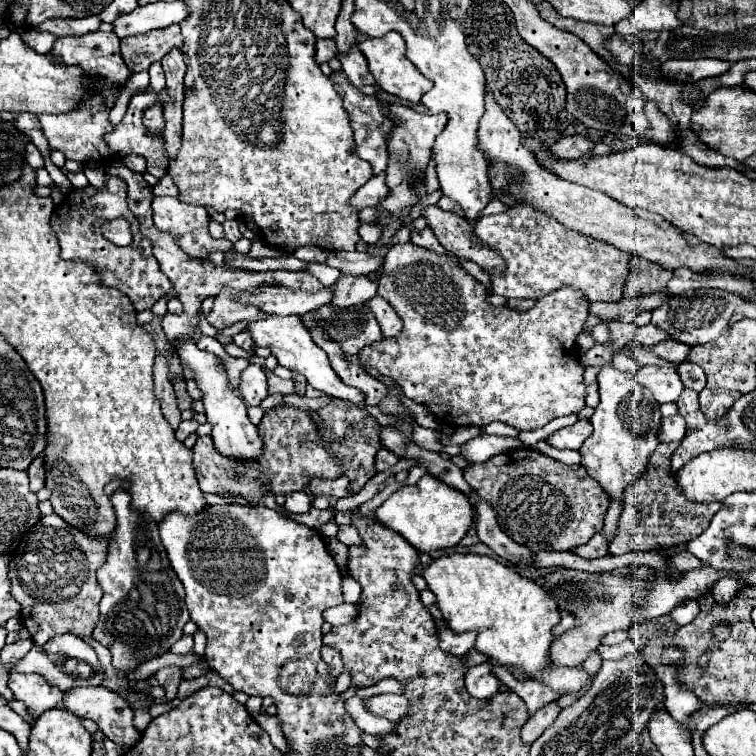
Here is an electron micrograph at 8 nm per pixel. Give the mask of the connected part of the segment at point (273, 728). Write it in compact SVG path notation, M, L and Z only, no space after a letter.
M260 713L260 715L256 717L256 721L258 721L258 725L270 735L274 747L280 749L282 753L288 753L288 743L286 743L286 739L284 739L282 731L280 731L280 721L278 721L276 717L268 715L268 713Z

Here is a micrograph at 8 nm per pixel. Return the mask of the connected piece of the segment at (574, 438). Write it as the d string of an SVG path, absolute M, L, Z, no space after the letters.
M576 421L574 425L558 429L556 433L552 433L546 441L556 449L574 449L574 451L578 451L590 433L592 433L590 421Z

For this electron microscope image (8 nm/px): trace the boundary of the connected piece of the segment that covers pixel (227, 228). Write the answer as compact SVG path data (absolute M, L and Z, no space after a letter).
M232 219L232 221L224 221L224 235L226 235L226 239L230 239L232 243L236 243L240 237L242 237L242 233L240 233L240 229L238 229L238 219Z

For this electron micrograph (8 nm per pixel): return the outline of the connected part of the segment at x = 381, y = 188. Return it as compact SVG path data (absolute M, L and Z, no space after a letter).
M378 173L372 175L368 179L368 183L364 183L354 195L352 195L352 207L356 209L364 209L364 207L374 207L378 205L382 199L386 199L390 195L390 187L386 183L386 173Z

